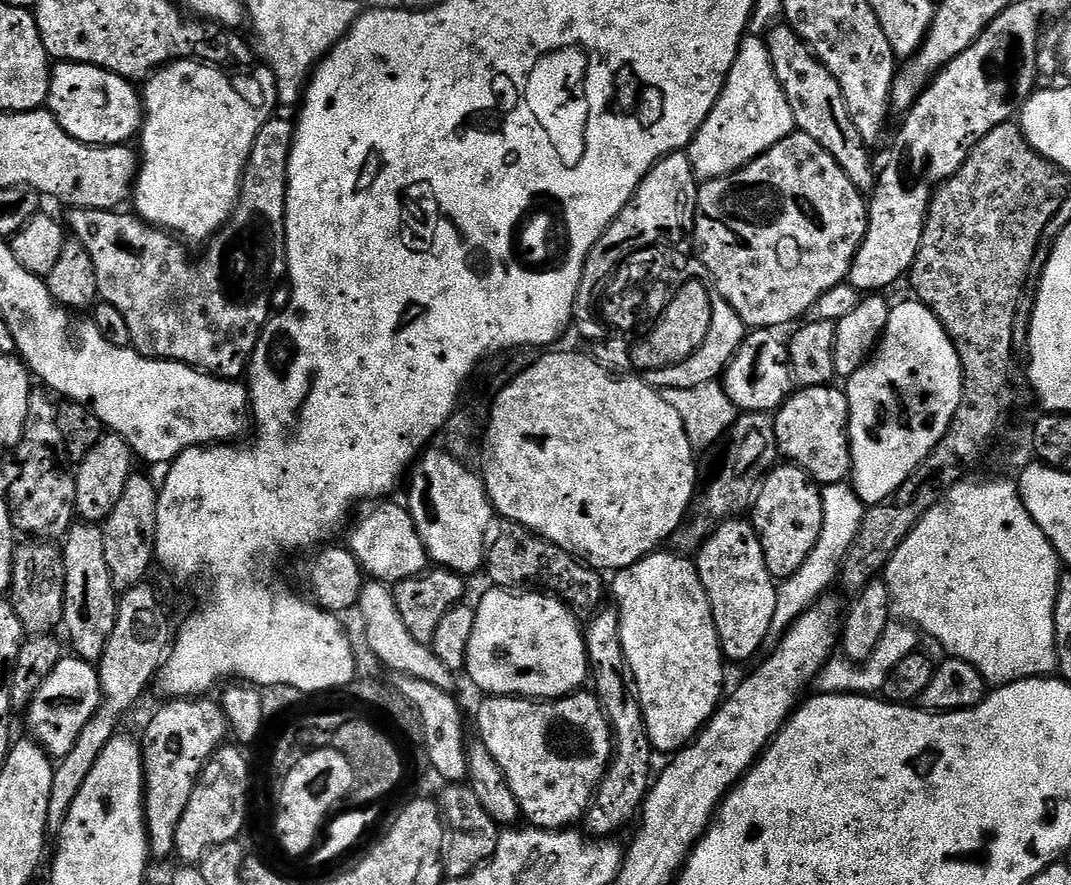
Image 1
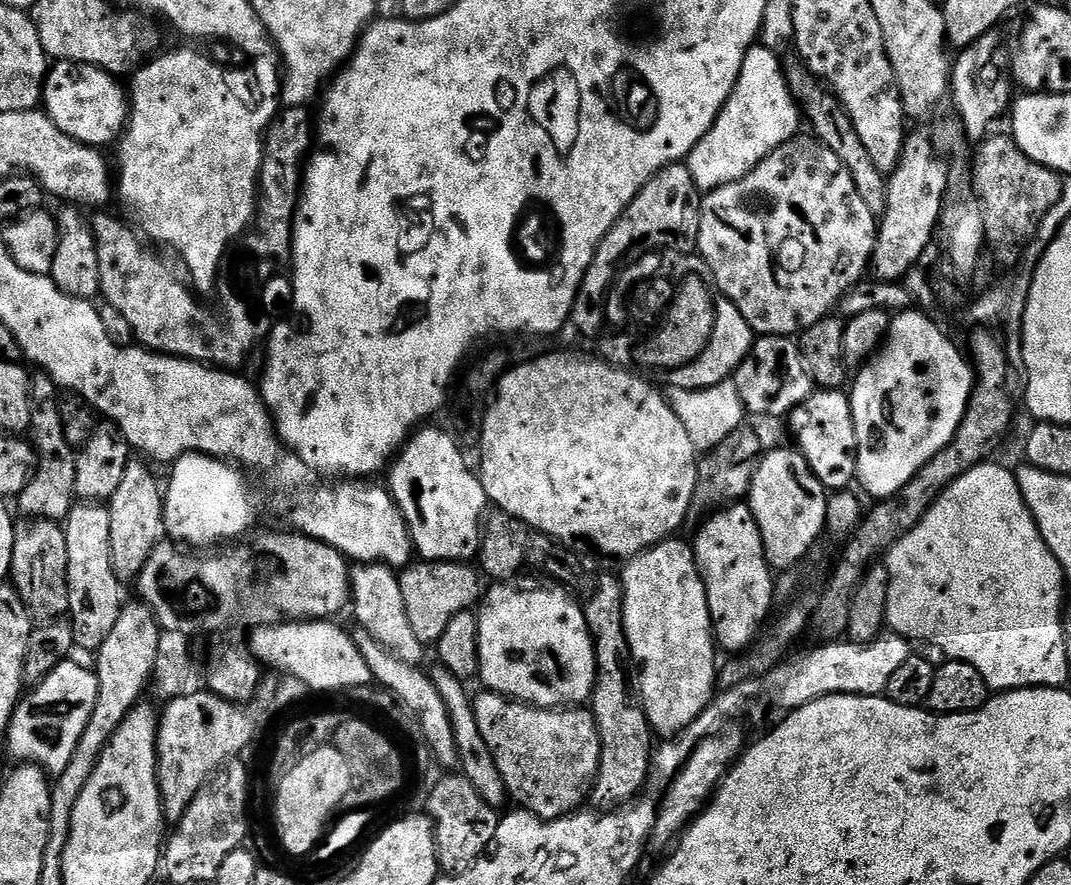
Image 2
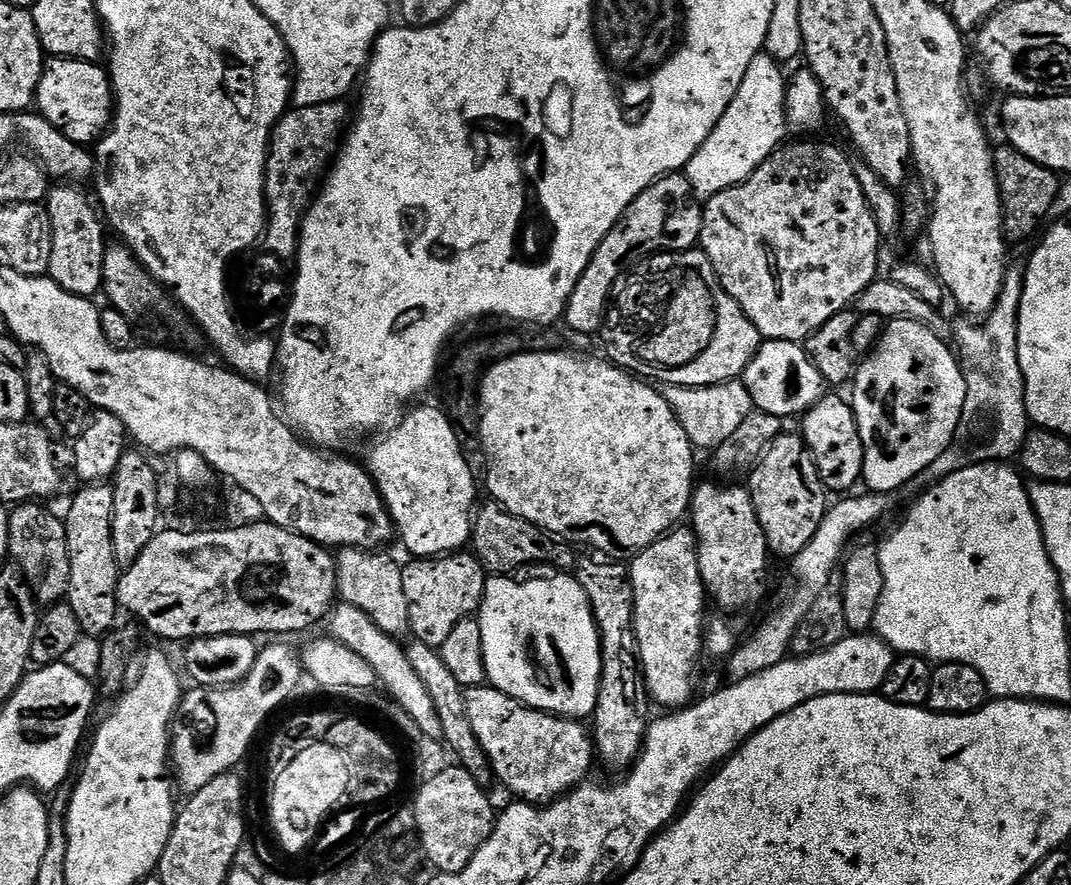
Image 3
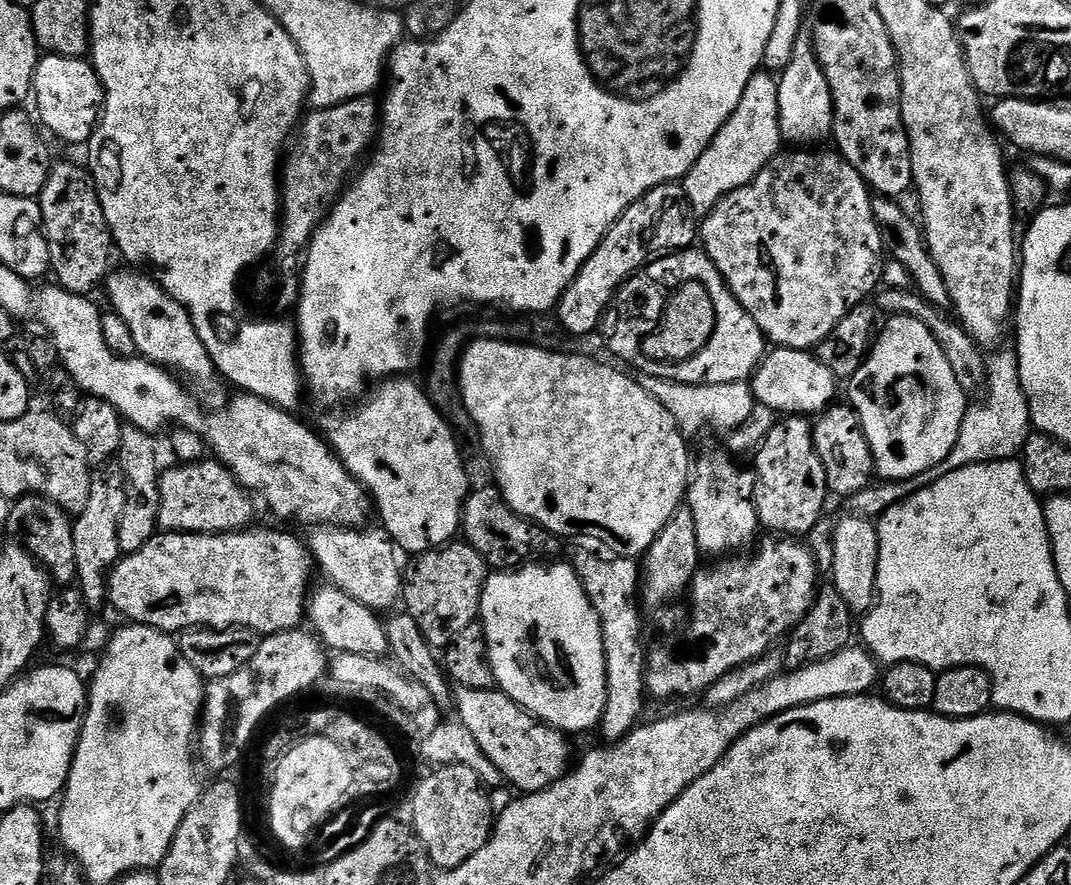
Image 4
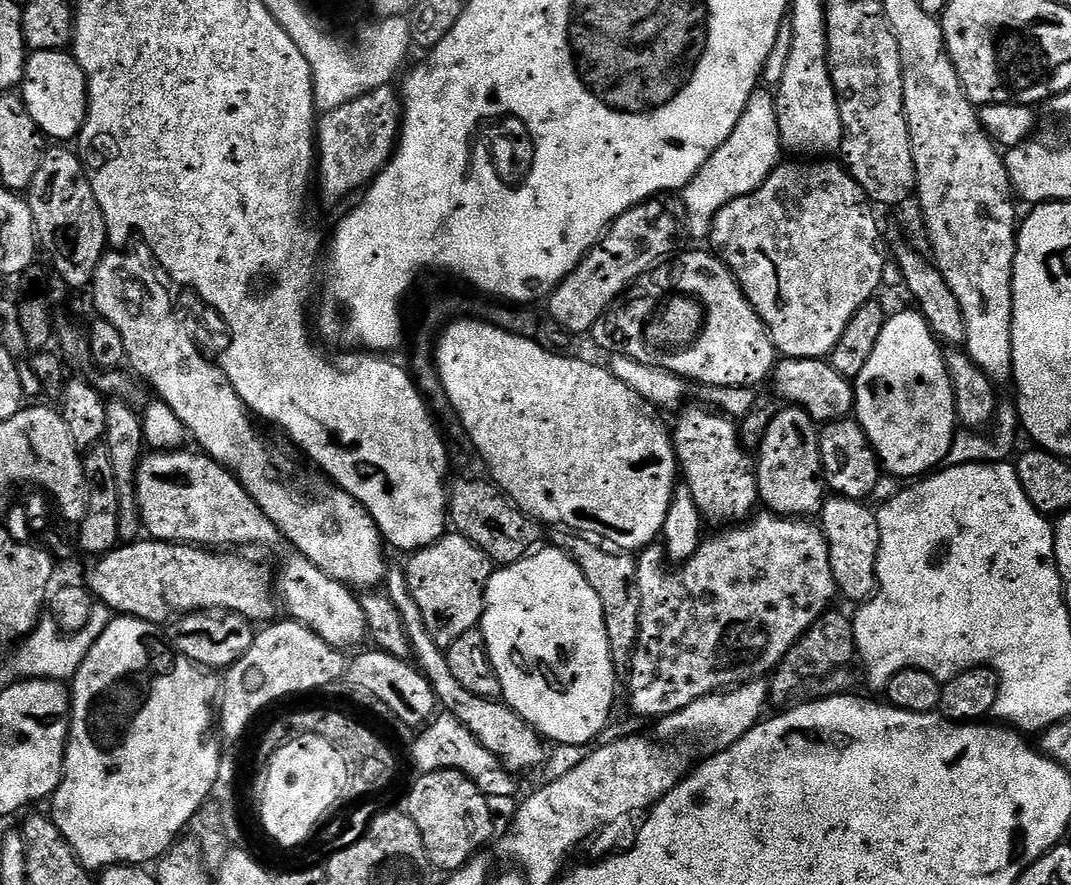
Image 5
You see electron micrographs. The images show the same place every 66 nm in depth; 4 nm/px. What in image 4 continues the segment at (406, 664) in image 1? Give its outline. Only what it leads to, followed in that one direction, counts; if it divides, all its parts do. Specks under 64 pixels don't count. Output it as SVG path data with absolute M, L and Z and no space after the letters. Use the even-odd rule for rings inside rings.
M320 526L310 539L310 551L315 567L324 571L331 587L342 590L362 602L373 612L383 613L383 608L395 609L402 596L402 564L396 561L398 549L383 527L365 527L363 530L339 526Z

